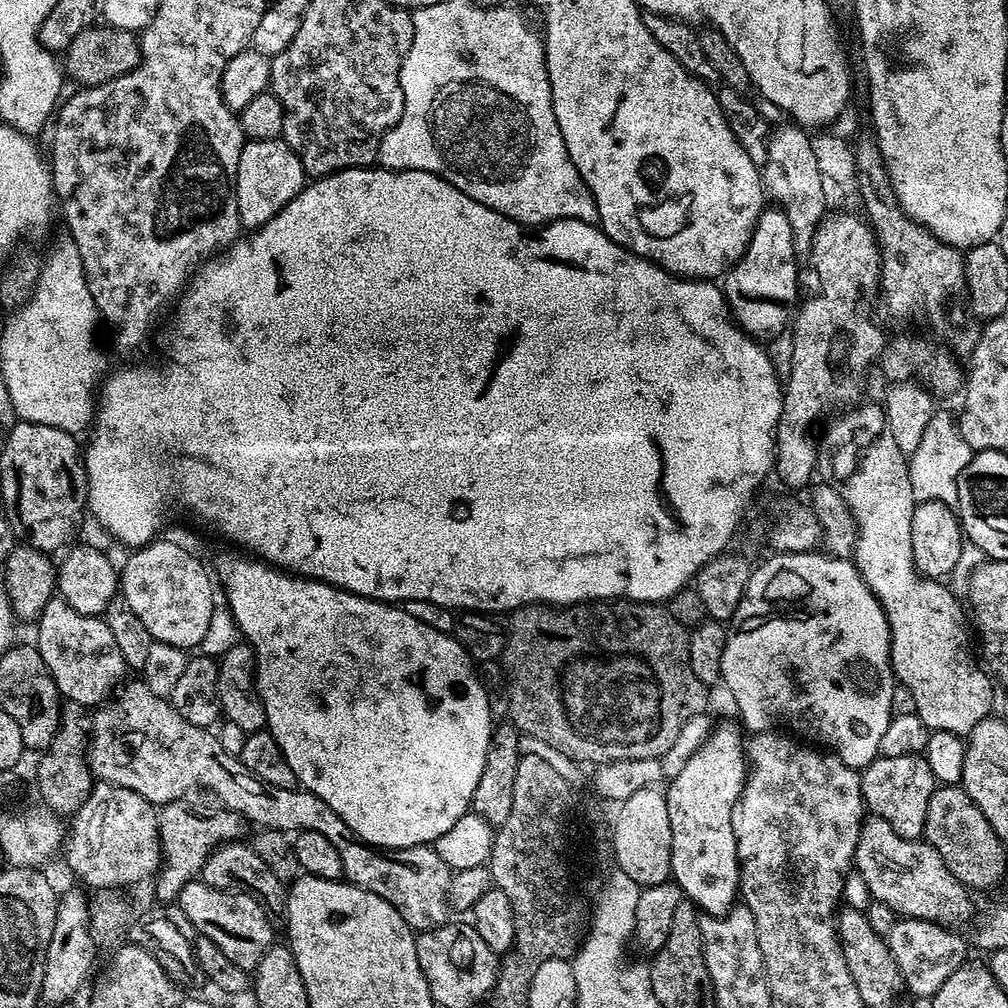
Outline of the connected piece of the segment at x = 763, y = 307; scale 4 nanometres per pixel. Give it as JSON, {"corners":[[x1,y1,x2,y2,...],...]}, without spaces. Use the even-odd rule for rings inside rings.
{"corners":[[775,206,761,212,748,248,728,269,722,280,722,291,728,301,728,311,743,332,760,342,769,342,790,324,790,312,784,303,796,292,796,259,798,253,786,222,786,214]]}

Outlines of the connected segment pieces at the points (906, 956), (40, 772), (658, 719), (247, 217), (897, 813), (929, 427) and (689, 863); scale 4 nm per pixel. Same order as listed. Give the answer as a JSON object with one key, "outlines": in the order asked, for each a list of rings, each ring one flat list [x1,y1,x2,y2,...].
{"outlines":[[[897,919,894,930,890,930,886,939,909,993,912,991,916,996,932,997,942,982,946,982,946,978,950,978,950,974,954,974,954,970,961,968,969,959,969,941,964,941,956,932,959,931,929,920]],[[64,702,60,705,60,728,54,734,50,746,43,753,36,768,36,788,40,791,43,807,61,818,71,817,86,802,92,792,94,777,86,759,90,739,90,724,83,720,85,705]],[[617,598,607,602,569,604,564,607,545,606,542,604,525,604,511,613,512,625,507,625,508,640,504,643,502,663,506,673,506,695,508,698,508,716,516,725,516,731,525,737,533,736,544,743,545,749,553,748,566,754,571,760,584,762,588,756,588,744,596,747,596,752,605,761,633,760,634,758,650,758,660,760,674,746,678,733,690,718,701,715,708,704,709,685,703,684,694,674,690,666,690,646,688,645,689,629,683,628,670,613,667,607,660,604,642,604,638,600]],[[248,140,238,158,236,201,241,225,245,229,261,228,274,218,304,188,306,173,294,150,278,140]],[[879,755,863,769,860,785,865,809,871,815,890,822,894,834,902,834,902,838,911,840,923,837,930,810,930,794,934,794,934,790,938,787,934,770,930,770,928,761,923,755,902,758,886,758]],[[942,410,935,411,922,433,917,449,910,454,908,473,916,501,943,500,954,502,958,498,958,478,972,461,974,449,962,438,957,417]],[[717,723,703,746,692,755,690,762,686,762,686,766,682,766,680,773,669,783,672,785,666,788,673,835,671,879,701,913,710,916,727,914,737,903,740,887,740,859,736,856,732,811,746,779,746,740,740,737,741,725,736,724]]]}

